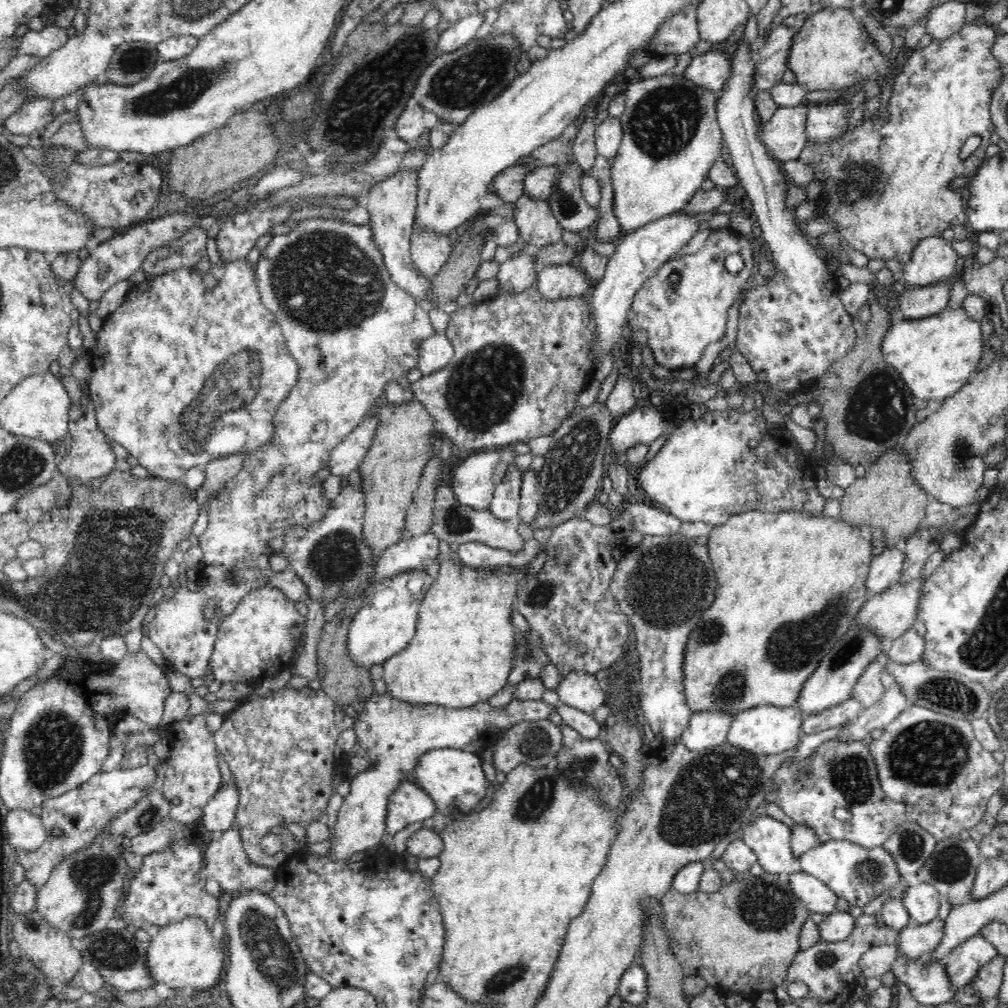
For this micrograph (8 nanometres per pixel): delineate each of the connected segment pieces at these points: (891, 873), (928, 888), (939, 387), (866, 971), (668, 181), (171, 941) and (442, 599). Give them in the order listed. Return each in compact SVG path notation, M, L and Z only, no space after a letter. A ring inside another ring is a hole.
M830 840L820 843L800 859L803 872L816 876L850 906L864 908L872 900L890 891L900 881L894 859L883 847L866 849L848 840Z
M925 882L909 886L902 900L913 923L930 922L938 917L938 912L940 912L941 895L933 885Z
M963 307L944 309L924 320L905 320L893 322L890 332L882 344L885 360L897 368L912 393L920 400L942 400L955 396L978 372L978 364L986 352L986 342L982 334L982 324L968 316Z
M898 942L869 948L859 961L861 975L865 978L882 978L886 972L893 971L899 955Z
M672 72L629 83L626 88L626 108L620 118L624 136L620 151L611 161L614 205L622 236L682 210L701 190L702 182L708 180L714 164L724 160L724 135L716 113L718 96L712 89L692 82L686 75L674 76Z
M187 916L153 931L153 938L148 948L148 963L151 974L158 983L182 989L196 996L196 990L218 984L222 970L226 969L228 963L226 950L228 942L225 934L220 940L216 940L204 917Z
M449 558L444 559L439 567L438 577L433 580L420 606L416 635L406 648L385 660L382 664L383 677L386 688L400 700L466 708L496 696L505 687L514 668L518 643L512 612L522 589L520 582L527 580L529 574L519 568L518 572L504 572L502 565L474 567L464 564L460 559Z

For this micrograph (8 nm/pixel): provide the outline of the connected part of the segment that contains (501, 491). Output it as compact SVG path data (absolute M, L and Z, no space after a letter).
M510 465L502 482L495 489L492 504L488 510L499 519L516 521L521 504L523 481L524 472L517 465Z

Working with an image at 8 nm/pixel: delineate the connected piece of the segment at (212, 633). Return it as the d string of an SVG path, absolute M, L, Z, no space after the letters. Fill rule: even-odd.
M320 217L302 220L296 226L293 226L290 232L267 239L267 245L261 252L261 256L256 265L256 273L258 273L258 289L260 289L262 302L276 315L276 319L278 319L278 323L280 323L282 327L282 332L286 335L289 352L298 362L299 382L293 389L291 396L282 402L277 411L273 423L274 431L270 442L248 452L249 455L246 457L246 460L244 460L242 470L234 476L234 479L224 484L217 493L215 500L210 502L206 507L208 511L208 526L204 533L199 536L199 547L203 552L203 556L197 565L198 580L196 582L196 590L188 590L188 588L182 584L168 600L162 600L162 602L159 601L156 604L156 614L154 614L154 618L150 624L149 638L160 648L162 656L165 658L165 664L171 664L178 672L187 675L190 679L202 677L205 674L221 624L221 621L219 621L217 617L206 618L204 616L204 610L210 608L210 610L214 610L214 612L218 612L218 614L222 614L222 616L230 616L230 614L238 608L238 604L242 602L246 594L249 594L249 592L257 588L262 588L264 585L268 585L268 580L276 574L276 572L272 570L272 566L270 566L270 556L272 552L274 552L272 542L274 542L276 538L284 541L286 532L290 532L294 526L312 528L312 526L320 524L320 522L326 518L328 510L332 507L333 500L329 500L327 496L325 496L325 480L318 478L318 472L330 466L330 454L332 450L362 423L366 414L368 414L368 412L372 410L372 406L376 404L376 400L380 400L380 398L385 396L387 385L400 380L400 378L404 378L405 373L406 376L408 376L410 370L419 368L421 344L424 343L424 340L432 338L434 334L438 334L438 330L434 328L434 324L432 324L432 320L430 320L428 311L420 307L417 300L410 295L410 293L402 290L402 288L392 280L390 271L388 271L386 263L384 262L382 249L378 247L378 243L376 243L376 239L374 239L374 231L372 231L372 227L370 227L369 224L357 225L332 219L322 219Z

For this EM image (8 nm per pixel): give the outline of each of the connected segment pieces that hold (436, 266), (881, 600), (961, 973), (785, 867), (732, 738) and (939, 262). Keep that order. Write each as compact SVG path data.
M413 229L410 238L411 257L416 263L417 269L426 278L434 278L440 274L444 264L448 262L454 243L450 242L448 236L439 234L425 234Z
M920 575L910 582L898 583L884 592L871 595L868 602L860 610L860 614L854 620L855 625L874 628L882 635L882 638L894 640L906 634L914 628L920 612L920 600L923 595L924 586L928 576Z
M981 933L971 936L946 956L947 970L952 983L956 988L968 984L990 960L997 956L998 947Z
M765 812L744 826L743 840L753 848L759 864L772 874L794 873L793 830Z
M797 703L786 707L758 705L754 708L744 709L734 716L734 722L728 732L728 744L738 745L748 751L764 753L764 755L775 755L797 748L804 736L802 722L804 722L805 715L802 707Z
M929 236L917 244L912 258L903 265L901 287L926 287L948 282L957 274L962 263L944 237Z

